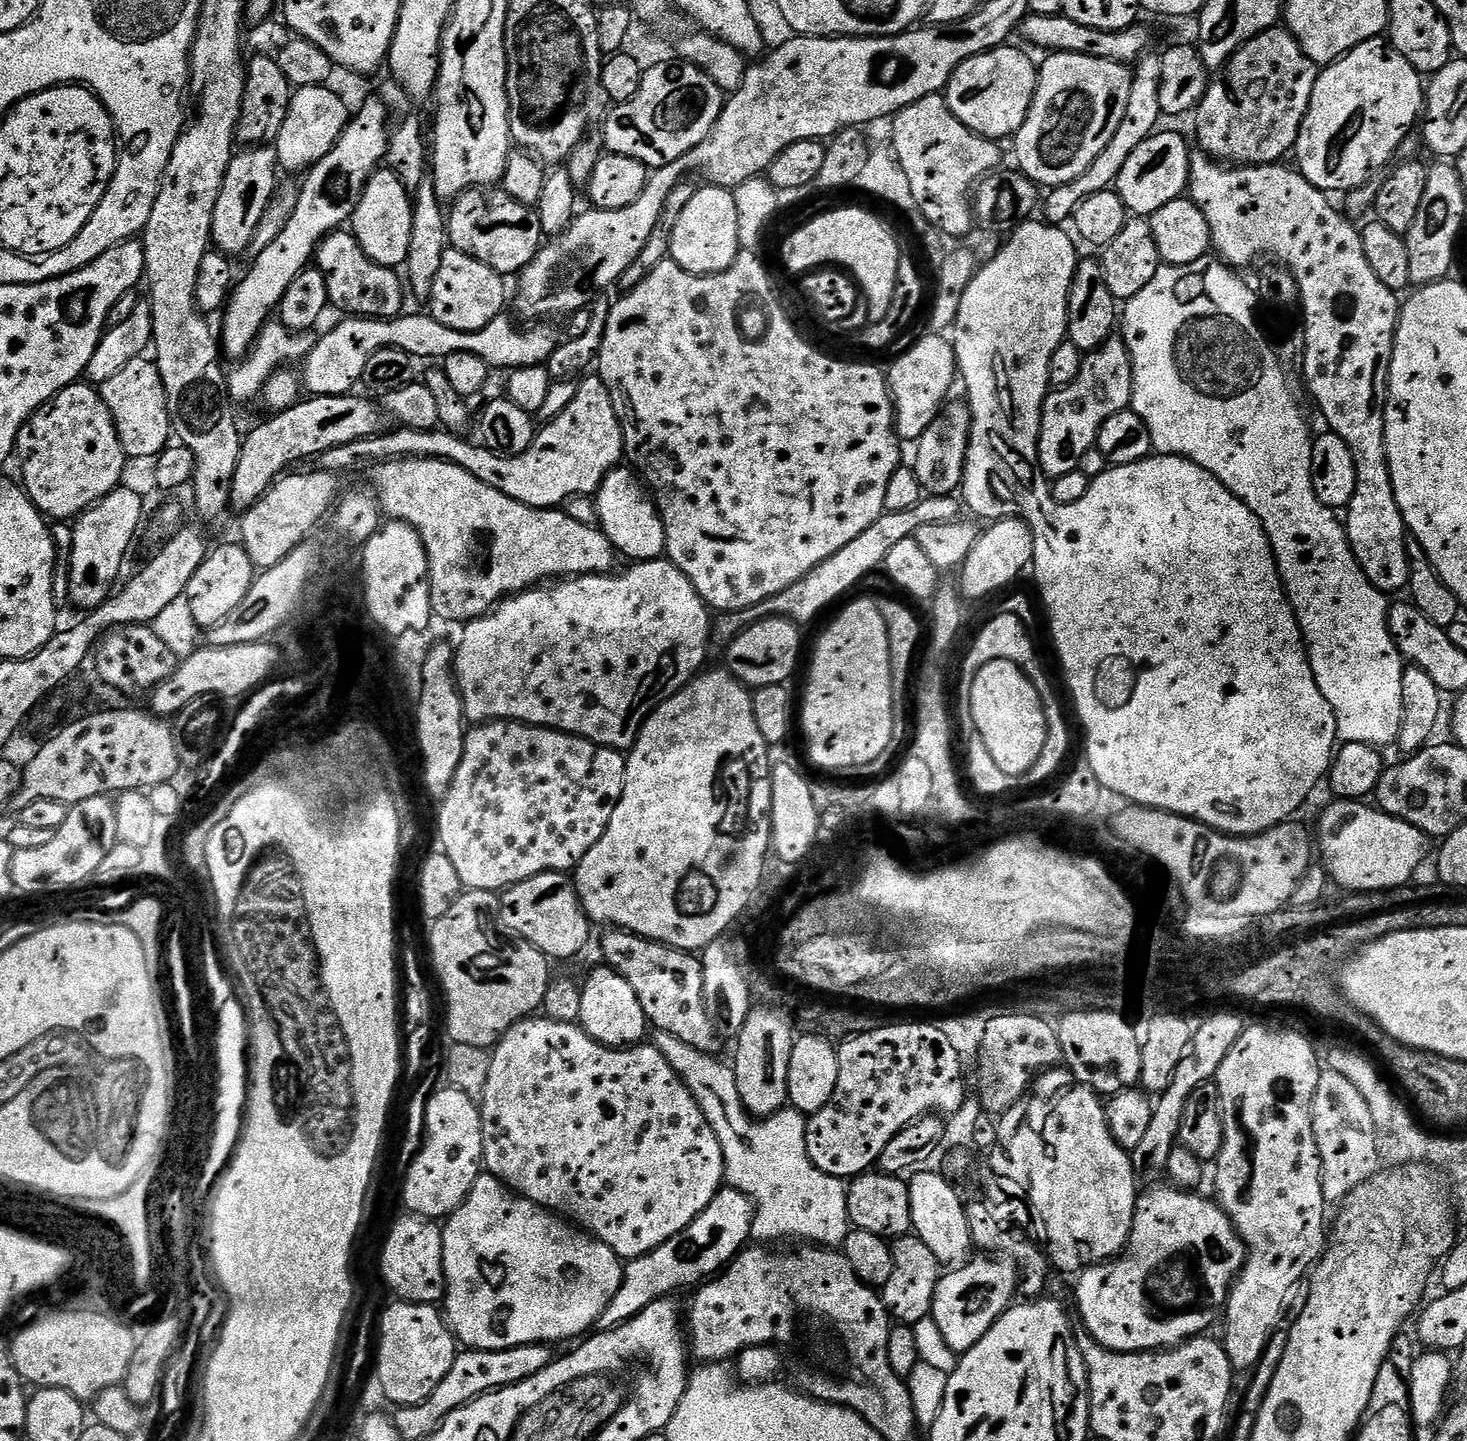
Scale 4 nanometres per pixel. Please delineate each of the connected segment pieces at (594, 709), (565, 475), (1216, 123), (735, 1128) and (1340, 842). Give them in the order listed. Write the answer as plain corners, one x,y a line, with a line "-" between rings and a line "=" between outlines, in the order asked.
641,560
628,567
632,568
626,569
625,572
560,578
543,586
529,588
527,592
517,592
516,595
501,600
485,616
467,621
463,625
464,633
460,636
460,645
457,643
454,648
454,679
456,691
460,693
460,703
464,706
465,721
472,726
493,720
519,722
537,728
554,728
558,732
569,732
571,736
580,736
583,740
592,740
607,748
631,749
649,714
663,700
681,692
689,680
705,667
703,664
708,656
708,635
711,637
714,632
714,616
698,594
698,590
694,590
690,578
686,578
686,574
682,574
682,570
678,570
678,566
674,566
671,560
=
598,374
590,375
585,375
576,384
573,401
557,417
545,423
537,431
534,442
517,456
500,456
479,443
476,445
463,440
463,435
447,430
396,426
393,432
384,430
326,450
318,456
319,471
337,474
360,472
363,468
371,470
388,460
421,456
427,460
445,460
454,466
462,466
462,470
474,474
478,482
486,482
486,486
494,486
494,490
502,490
502,494
531,508
555,509
571,496
591,497
600,491
601,482
625,459
625,454
624,435
610,390
606,390
606,382
=
1277,26
1250,38
1232,55
1222,69
1224,77
1213,79
1204,91
1204,97
1194,109
1196,116
1196,140
1199,151
1217,162
1227,162
1232,166
1250,164
1275,164
1283,161
1284,155
1296,147
1296,139
1304,121
1310,98
1314,94
1314,82
1318,75
1318,65
1302,50
1291,32
=
656,1032
654,1038
656,1038
656,1040
654,1039
654,1047
662,1054
662,1056
664,1058
666,1058
666,1062
670,1062
670,1066
674,1066
674,1070
678,1073
678,1075
680,1076
680,1079
683,1080
684,1085
686,1085
688,1087
688,1089
690,1090
690,1094
694,1094
694,1098
698,1102
698,1106
702,1110
702,1114
706,1118
706,1122
710,1122
710,1126
714,1130
714,1134
718,1134
718,1142
722,1146
722,1154
724,1155
724,1171
726,1173
727,1183
729,1185
731,1185
731,1187
737,1188
737,1190
739,1190
742,1194
746,1194
747,1196
749,1196
749,1198
751,1198
751,1200
752,1200
752,1203
756,1209
756,1217
752,1219
751,1239
753,1241
756,1241
756,1240
784,1240
787,1238
787,1236
793,1236
794,1239
804,1240
804,1241
800,1241
800,1242
807,1242
809,1245
812,1245
812,1246
823,1246
825,1248
831,1248
833,1250
839,1249
841,1247
841,1245
843,1245
844,1239
846,1239
846,1237
848,1237
848,1234
850,1231
850,1221
848,1218
848,1189
846,1187
845,1181
843,1179
841,1179
841,1177
831,1176
830,1174
822,1174
822,1170
818,1170
814,1166
814,1162
810,1162
810,1154
806,1154
806,1126
808,1125
808,1122
807,1122
805,1113
798,1112
798,1111
796,1111
795,1108
793,1108
791,1106
785,1106
785,1107
781,1108
780,1111
774,1113
773,1116
765,1116
765,1117
763,1117
763,1119
753,1118
752,1115
745,1110
744,1103
742,1102
742,1098
738,1094
738,1086
736,1085
736,1069
735,1069
735,1067
733,1067
733,1065
731,1063
723,1064
722,1061
716,1060
716,1059
720,1059
720,1058
717,1058
715,1055
713,1055
713,1053
703,1052
702,1050
694,1050
694,1046
688,1045
687,1042
682,1042
682,1038
674,1038
674,1034
666,1034
665,1032
=
1341,799
1332,803
1336,804
1330,805
1320,816
1318,856
1319,859
1320,856
1324,859
1322,867
1328,873
1333,885
1341,884
1344,890
1352,894
1357,894
1356,892
1372,894
1368,892
1384,892
1387,888
1400,888
1407,880
1411,881
1415,877
1418,866
1426,858
1427,852
1424,851
1430,844
1429,837
1404,820
1387,816
1371,803
1368,805
1368,802

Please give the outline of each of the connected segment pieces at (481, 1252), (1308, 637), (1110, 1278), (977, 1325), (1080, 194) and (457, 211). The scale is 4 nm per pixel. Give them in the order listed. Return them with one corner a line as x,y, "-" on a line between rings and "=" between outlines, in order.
481,1174
462,1206
447,1217
442,1231
446,1289
442,1308
457,1341
468,1350
497,1352
523,1344
556,1346
559,1340
575,1341
599,1325
600,1315
624,1281
624,1264
610,1246
513,1192
497,1176
=
1205,258
1198,262
1190,262
1190,266
1161,266
1158,274
1150,278
1149,284
1134,298
1130,298
1122,308
1122,339
1132,356
1132,402
1131,411
1146,422
1146,430
1150,430
1150,442
1153,449
1161,456
1186,456
1190,462
1202,466
1218,482
1222,482
1234,493
1262,522
1268,540
1272,543
1272,552
1276,556
1276,565
1280,568
1280,578
1284,581
1284,591
1288,593
1288,601
1296,612
1296,620
1300,623
1300,632
1304,636
1304,646
1308,649
1308,661
1312,667
1314,678
1318,682
1318,690
1330,702
1336,719
1336,734
1344,742
1362,742
1377,746
1396,744
1398,730
1402,722
1402,674
1406,664
1402,659
1398,646
1388,629
1388,610
1390,600
1385,593
1378,591
1360,569
1356,556
1352,553
1352,544
1348,540
1345,525
1336,521
1337,513
1327,508
1314,494
1312,485
1312,442
1313,433
1308,433
1308,424
1300,413
1300,404
1288,385
1290,376
1285,372
1276,356
1273,342
1260,333
1256,325
1256,316
1252,313
1252,304
1248,301
1248,284
1243,275
1237,274
1229,265
1216,258
=
1152,1186
1139,1193
1139,1200
1136,1204
1134,1214
1133,1230
1129,1236
1126,1251
1116,1256
1115,1259
1105,1260
1103,1263
1094,1264
1083,1270
1082,1275
1076,1281
1076,1304
1080,1307
1082,1326
1092,1335
1104,1348
1111,1352
1123,1352
1131,1354
1134,1352
1154,1352
1166,1348
1174,1348
1177,1344
1183,1344
1186,1340
1192,1340
1195,1336
1203,1336
1209,1331
1208,1327
1216,1320
1216,1308
1223,1309
1228,1303
1228,1294
1235,1284
1237,1276
1243,1270
1248,1258
1248,1252
1244,1248
1242,1238
1237,1234
1236,1228
1232,1225
1232,1219
1224,1213
1215,1199
1207,1200
1204,1196
1196,1196
1195,1191
1185,1190
1175,1186
1168,1188
1158,1188
=
1004,1258
969,1259
968,1263
945,1271
936,1287
932,1303
931,1323
936,1323
944,1344
955,1354
970,1351
994,1326
996,1319
1008,1311
1013,1303
1012,1295
1018,1292
1018,1272
=
1152,55
1141,56
1131,69
1132,85
1130,99
1126,101
1126,114
1122,114
1122,122
1118,130
1114,130
1114,138
1106,142
1106,150
1102,150
1102,154
1098,154
1098,158
1094,158
1088,169
1078,178
1074,178
1074,182
1062,184
1047,193
1042,204
1042,212
1044,208
1042,216
1047,223
1060,226
1065,223
1063,220
1071,221
1078,206
1082,206
1082,202
1086,202
1090,194
1109,191
1115,185
1118,174
1122,174
1122,166
1126,166
1130,154
1134,154
1134,150
1138,150
1138,146
1142,146
1142,142
1146,142
1146,138
1150,138
1161,127
1162,113
1158,102
1158,86
1162,82
1162,66
1160,56
=
478,188
455,197
452,206
446,216
449,245
490,266
490,270
505,278
515,277
539,254
545,234
535,207
510,198
503,190

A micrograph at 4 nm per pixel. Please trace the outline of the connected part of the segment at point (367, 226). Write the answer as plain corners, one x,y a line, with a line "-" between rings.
387,166
377,170
370,182
366,182
362,198
350,221
350,231
375,264
393,270
403,265
410,250
412,202
413,197
406,190
406,186
402,186
398,174
394,174

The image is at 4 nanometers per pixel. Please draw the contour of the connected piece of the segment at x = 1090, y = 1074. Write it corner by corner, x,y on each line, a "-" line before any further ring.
1117,1012
1070,1013
1058,1024
1061,1057
1071,1077
1102,1096
1113,1096
1139,1083
1141,1039
1138,1032

